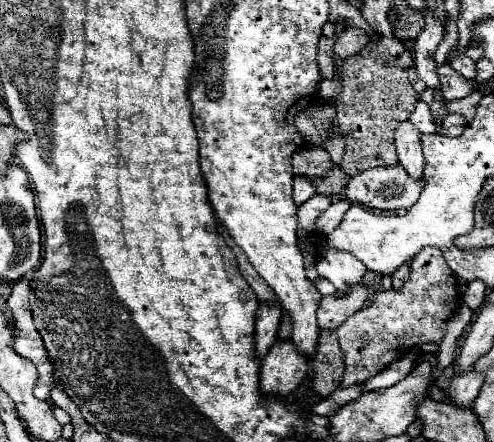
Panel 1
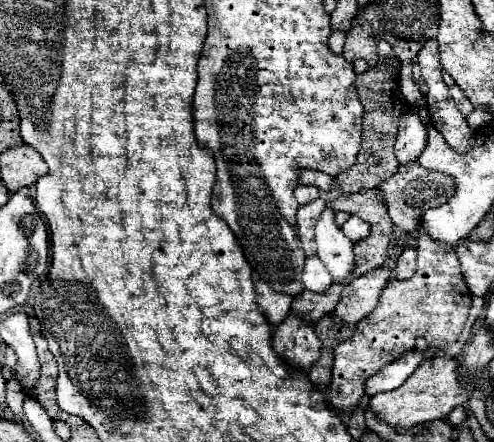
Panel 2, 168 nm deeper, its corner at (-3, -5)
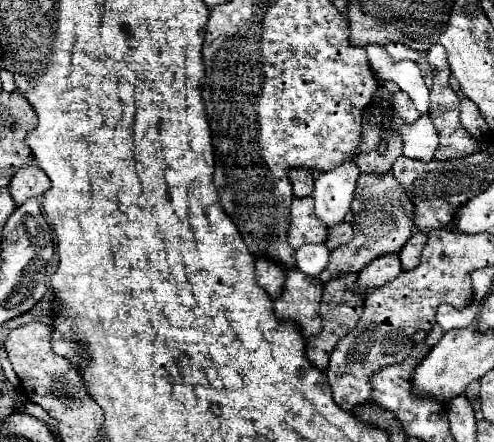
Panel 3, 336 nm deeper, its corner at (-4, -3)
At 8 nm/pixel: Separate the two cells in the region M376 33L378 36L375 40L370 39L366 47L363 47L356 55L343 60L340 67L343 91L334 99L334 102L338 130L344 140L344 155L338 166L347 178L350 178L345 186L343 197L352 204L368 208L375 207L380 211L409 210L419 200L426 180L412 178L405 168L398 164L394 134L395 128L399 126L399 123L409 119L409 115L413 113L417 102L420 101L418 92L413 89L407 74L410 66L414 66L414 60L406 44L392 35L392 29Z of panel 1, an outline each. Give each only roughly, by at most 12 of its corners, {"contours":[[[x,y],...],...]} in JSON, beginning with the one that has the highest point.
{"contours":[[[376,33],[343,60],[334,102],[347,178],[398,164],[420,101],[410,49]],[[400,164],[350,178],[343,197],[380,211],[409,210],[426,180]]]}

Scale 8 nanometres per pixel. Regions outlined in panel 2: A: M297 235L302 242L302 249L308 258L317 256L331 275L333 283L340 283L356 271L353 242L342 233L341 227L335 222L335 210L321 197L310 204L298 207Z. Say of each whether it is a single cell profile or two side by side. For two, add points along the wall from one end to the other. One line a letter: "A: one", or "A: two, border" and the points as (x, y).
A: two, border (327, 205), (314, 224), (314, 240), (317, 255)

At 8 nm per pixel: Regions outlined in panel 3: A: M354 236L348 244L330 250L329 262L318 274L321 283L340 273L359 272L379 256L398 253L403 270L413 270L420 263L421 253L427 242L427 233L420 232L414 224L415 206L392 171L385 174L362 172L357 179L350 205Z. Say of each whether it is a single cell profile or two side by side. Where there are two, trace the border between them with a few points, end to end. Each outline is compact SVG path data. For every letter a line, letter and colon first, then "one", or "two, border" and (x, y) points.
A: two, border (416, 229), (400, 248), (399, 252)

